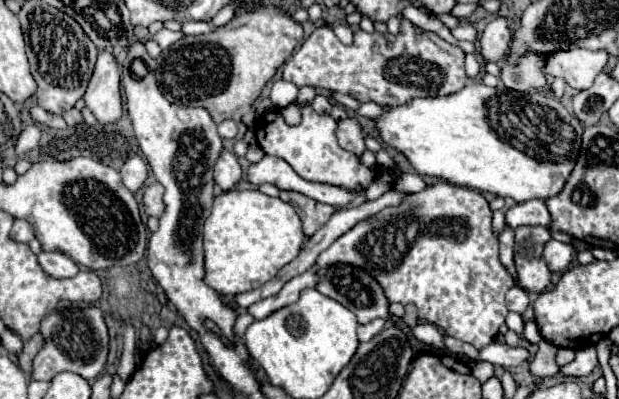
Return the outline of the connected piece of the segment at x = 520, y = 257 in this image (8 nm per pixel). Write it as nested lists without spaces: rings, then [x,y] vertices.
[[[543,227],[515,229],[515,267],[519,287],[533,293],[543,293],[551,285],[551,271],[541,257],[543,245],[551,239]]]

